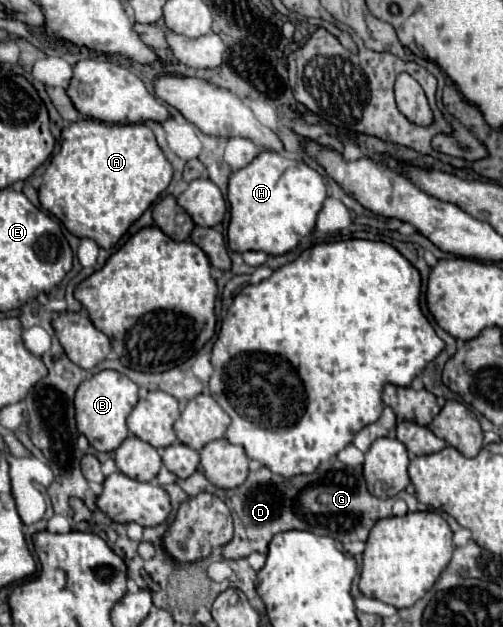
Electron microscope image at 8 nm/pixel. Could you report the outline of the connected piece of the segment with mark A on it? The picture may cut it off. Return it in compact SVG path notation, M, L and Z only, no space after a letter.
M80 119L62 129L60 151L50 159L40 187L40 205L58 217L76 237L94 239L100 247L112 249L128 227L156 201L170 185L172 165L156 143L154 133L144 123L102 123L96 119Z

